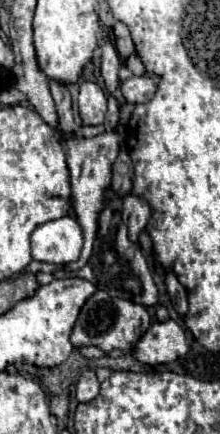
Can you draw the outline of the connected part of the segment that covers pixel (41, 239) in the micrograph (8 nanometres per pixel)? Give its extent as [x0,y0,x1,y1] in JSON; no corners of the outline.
[31,217,83,265]

